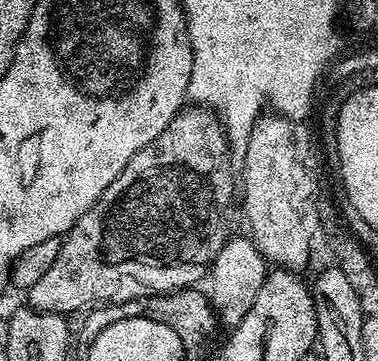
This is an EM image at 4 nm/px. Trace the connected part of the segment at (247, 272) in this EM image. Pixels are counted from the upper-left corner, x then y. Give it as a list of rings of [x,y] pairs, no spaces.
[[[246,235],[224,239],[221,250],[201,281],[206,303],[219,315],[221,323],[234,326],[245,318],[245,314],[249,314],[249,306],[253,306],[253,298],[257,298],[257,290],[261,290],[268,271],[269,266],[263,255]]]

